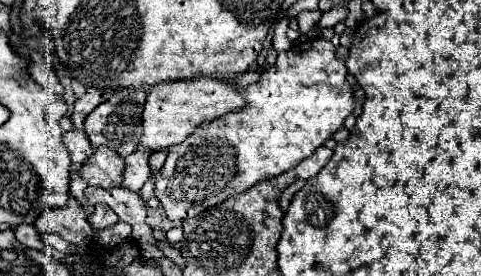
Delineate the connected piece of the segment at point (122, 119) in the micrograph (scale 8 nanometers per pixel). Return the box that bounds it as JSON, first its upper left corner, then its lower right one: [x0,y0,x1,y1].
[85,89,147,157]

